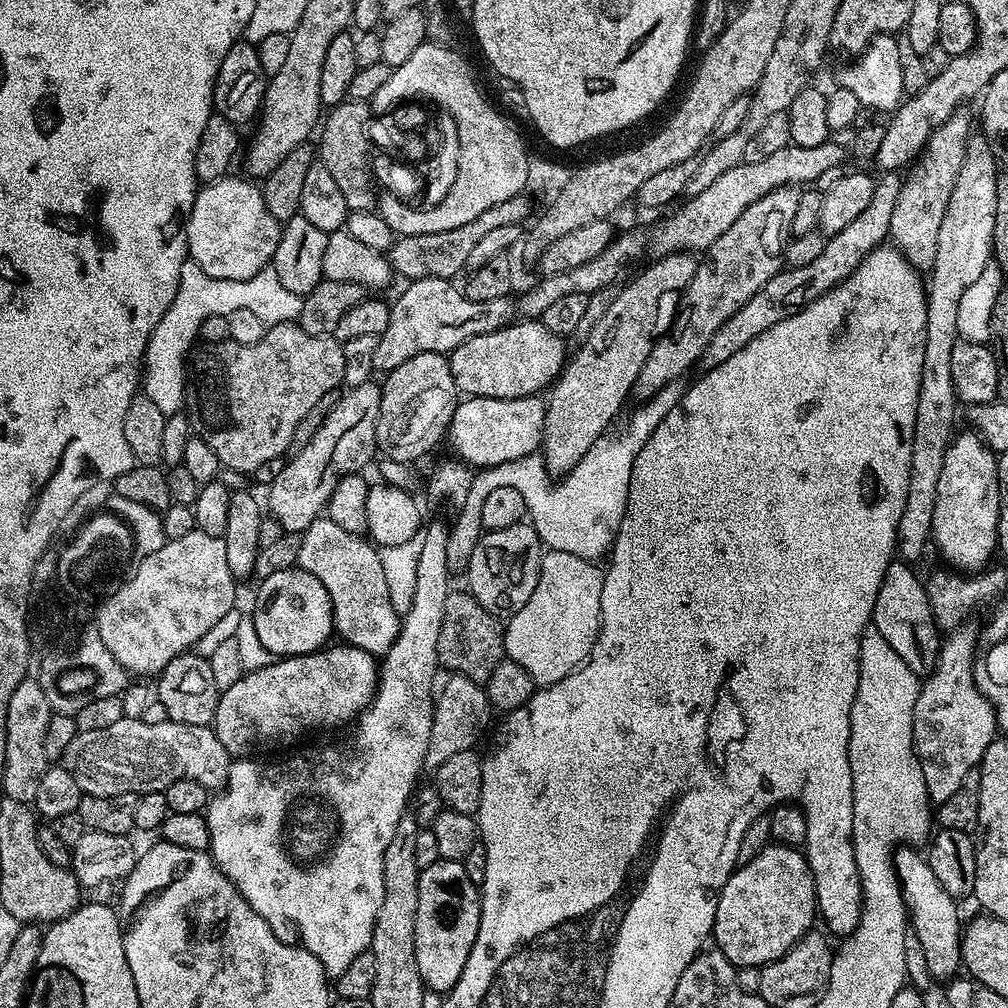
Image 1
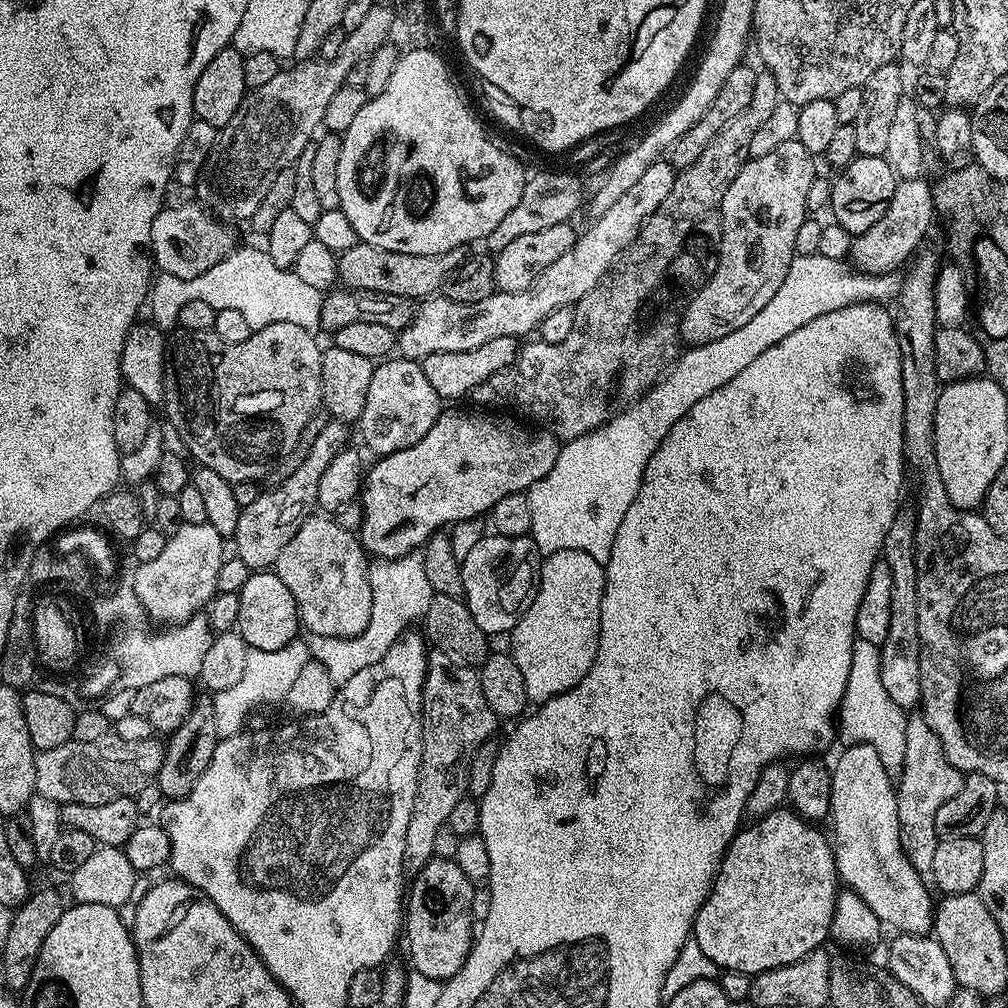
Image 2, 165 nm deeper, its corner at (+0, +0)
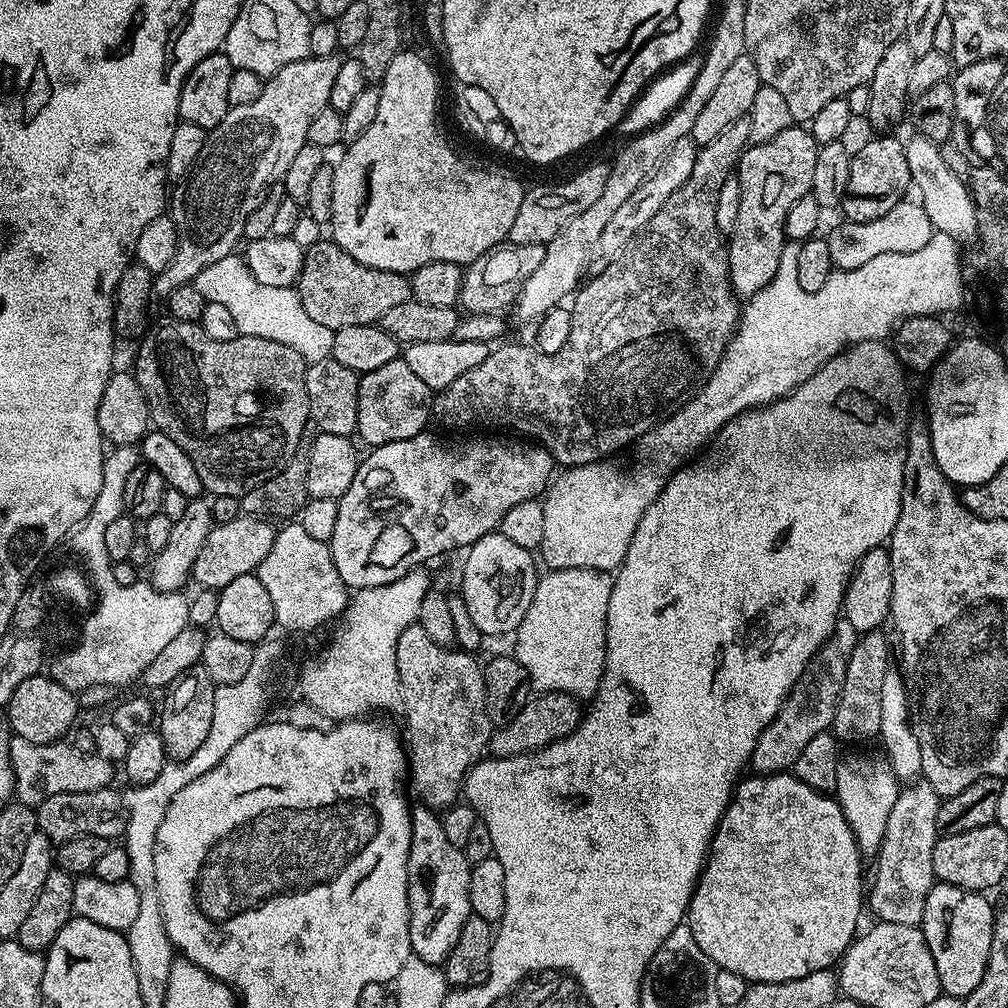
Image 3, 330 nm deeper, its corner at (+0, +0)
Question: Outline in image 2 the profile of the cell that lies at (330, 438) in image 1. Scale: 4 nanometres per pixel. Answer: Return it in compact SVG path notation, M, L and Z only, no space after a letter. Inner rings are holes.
M329 419L326 426L322 426L322 434L310 446L310 454L306 454L306 462L286 478L277 488L268 488L261 491L258 498L250 506L240 509L238 526L234 543L236 543L235 555L251 570L268 570L275 565L278 554L282 554L282 546L298 534L302 522L313 515L317 507L318 478L326 471L326 466L334 462L334 458L342 449L349 447L349 425L343 420Z

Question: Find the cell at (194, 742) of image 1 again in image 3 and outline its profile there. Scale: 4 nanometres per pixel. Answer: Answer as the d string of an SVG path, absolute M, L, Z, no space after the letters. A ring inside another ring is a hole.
M13 735L9 748L10 762L16 790L15 799L21 804L35 806L50 798L50 794L63 792L85 792L109 787L113 783L114 765L101 756L87 756L77 752L68 742L54 744L35 744L26 738Z

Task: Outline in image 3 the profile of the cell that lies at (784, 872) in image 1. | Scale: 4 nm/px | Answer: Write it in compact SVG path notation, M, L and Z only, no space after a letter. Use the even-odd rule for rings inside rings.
M791 771L776 772L773 776L759 774L749 775L737 783L732 801L718 822L712 842L708 845L708 858L704 861L704 870L696 881L696 889L692 892L692 901L688 904L686 923L694 934L694 942L702 946L702 950L710 957L717 968L734 970L734 974L742 974L742 978L752 984L762 982L790 982L794 978L806 978L806 974L814 974L814 970L832 968L847 952L852 941L858 935L856 927L860 924L860 911L866 908L866 880L864 884L864 866L860 855L860 847L846 822L846 814L842 814L840 804L831 795L806 786Z

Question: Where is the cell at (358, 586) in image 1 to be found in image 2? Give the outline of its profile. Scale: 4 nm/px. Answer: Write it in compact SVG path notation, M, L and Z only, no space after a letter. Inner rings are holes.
M313 514L302 522L298 534L282 546L274 571L286 582L286 590L294 594L301 625L309 628L312 636L351 638L362 634L370 622L369 563L359 539L353 533L351 536L336 518Z

